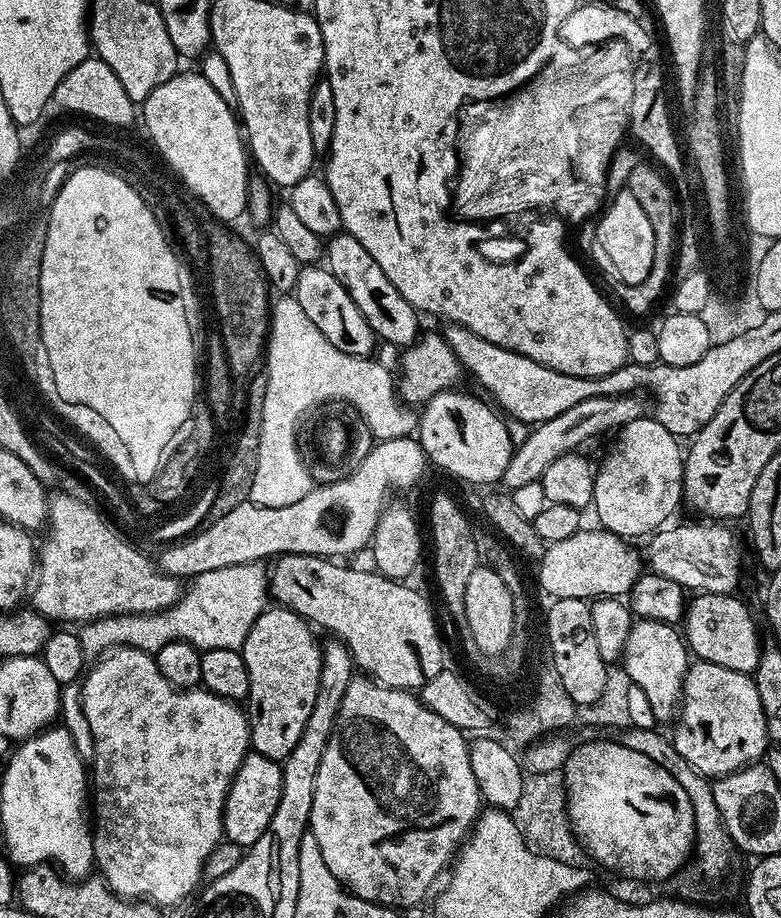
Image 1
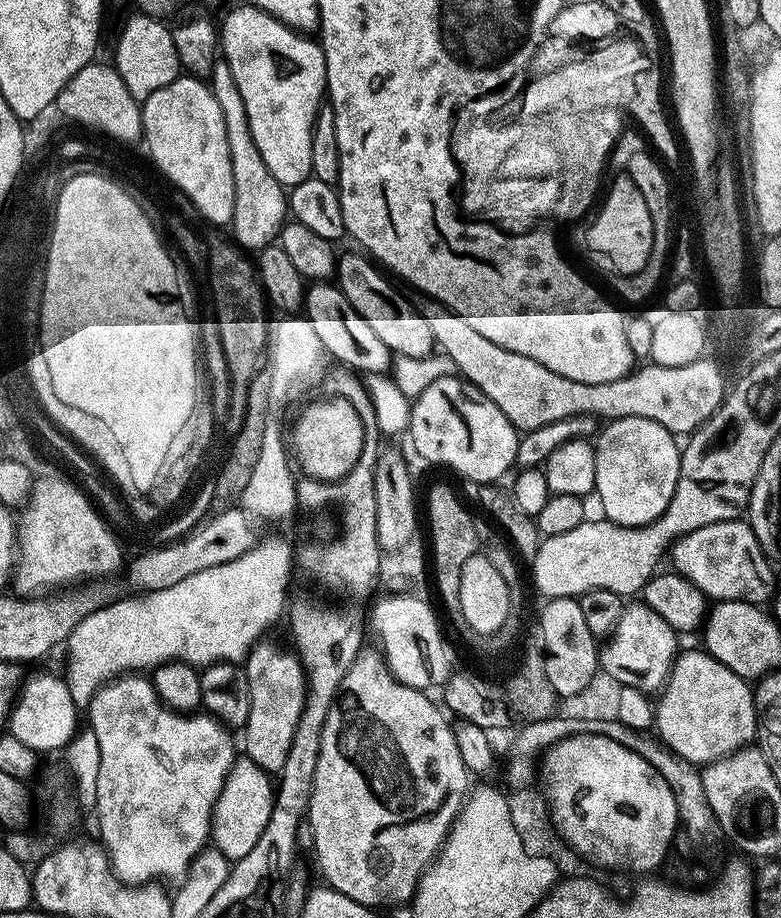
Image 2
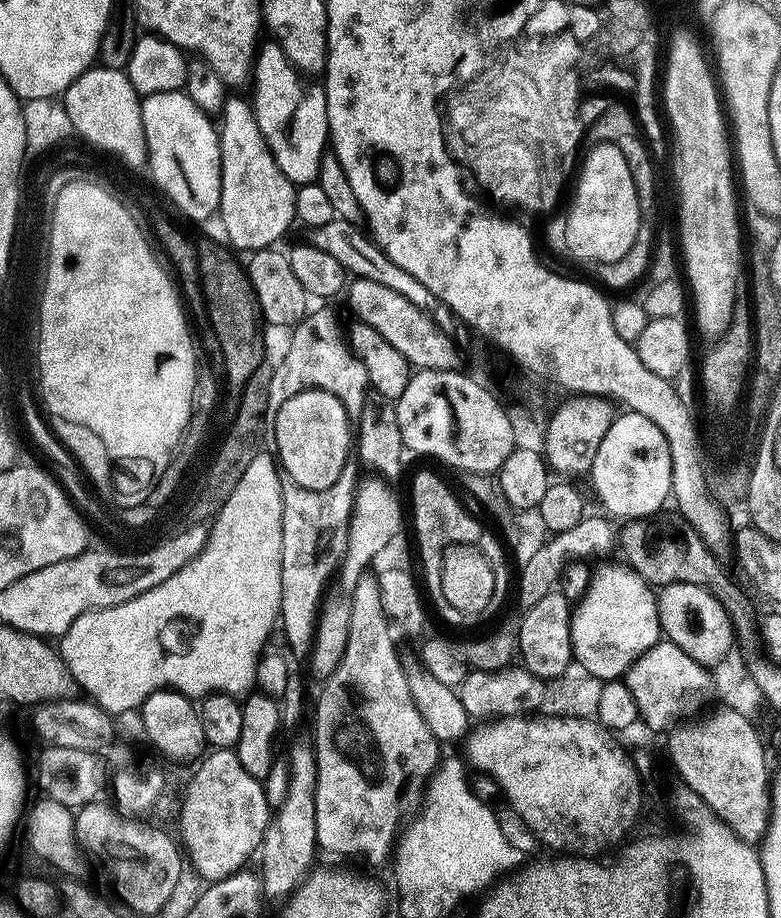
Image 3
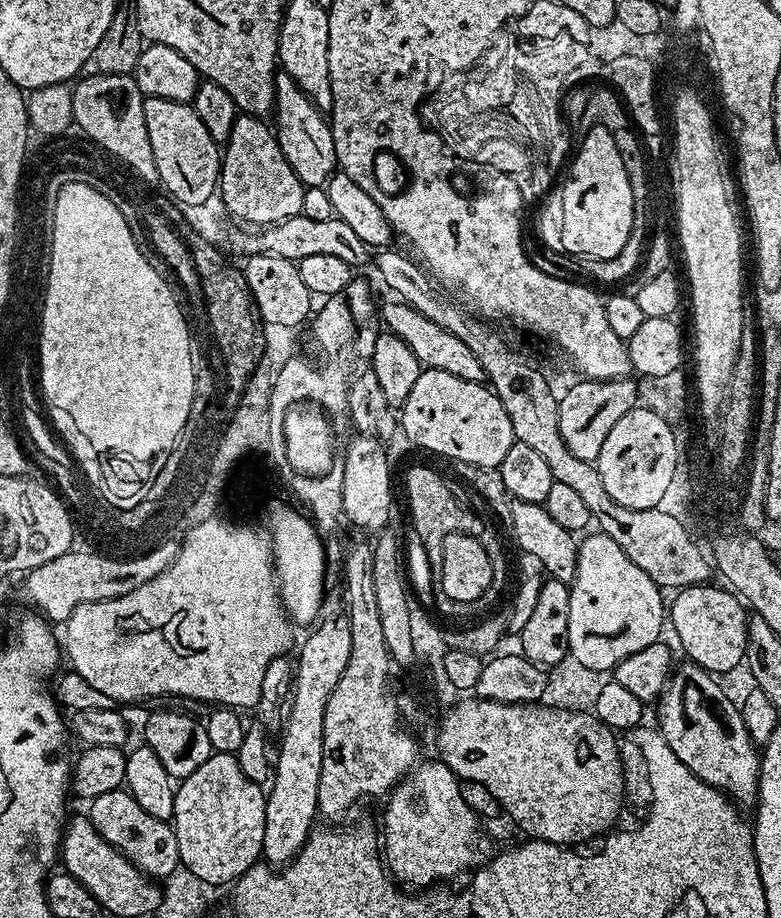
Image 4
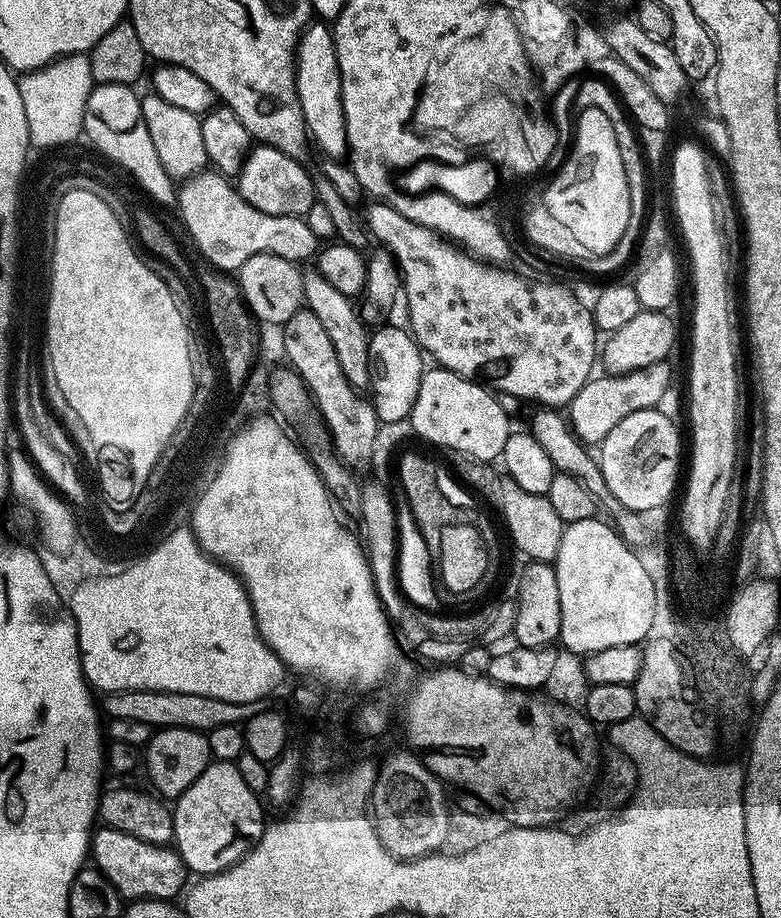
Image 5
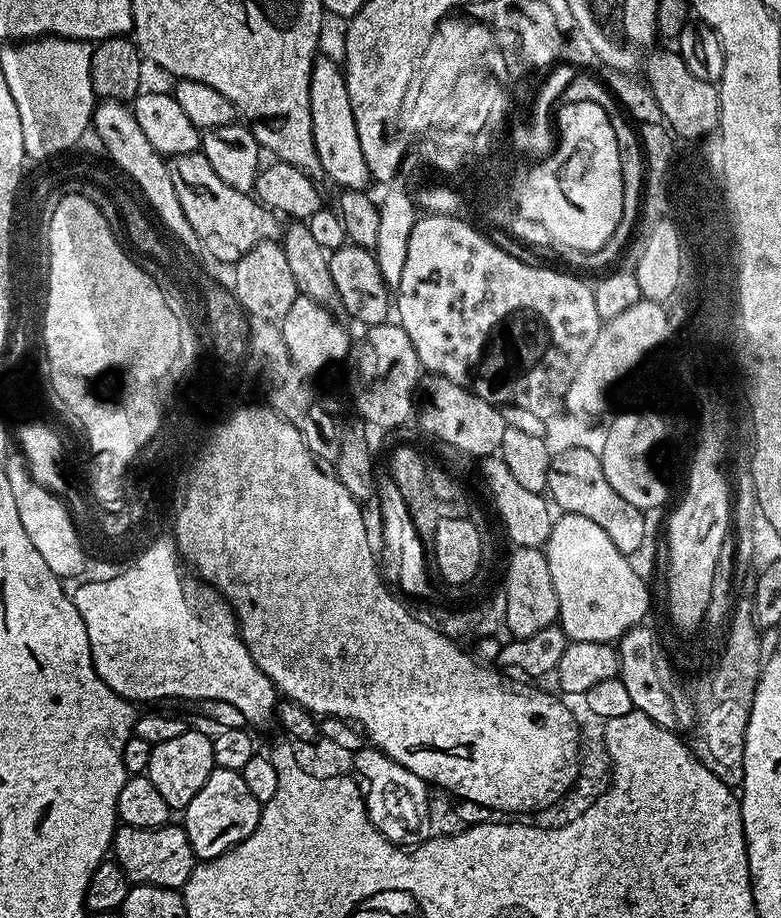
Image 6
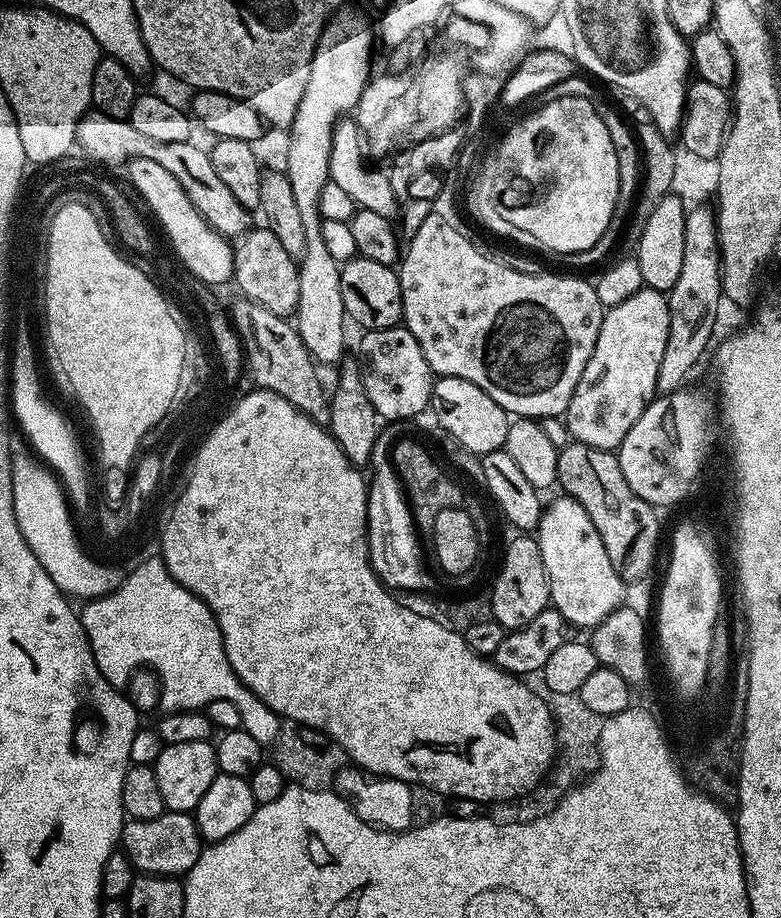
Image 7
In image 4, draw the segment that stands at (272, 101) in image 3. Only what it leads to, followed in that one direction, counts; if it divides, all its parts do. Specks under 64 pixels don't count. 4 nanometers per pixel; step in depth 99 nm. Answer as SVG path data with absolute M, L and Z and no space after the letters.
M283 74L276 77L276 107L274 109L274 131L280 143L286 162L290 162L290 170L298 174L305 188L323 188L328 179L337 171L336 151L332 137L332 125L325 113L306 98L301 88L297 88L292 79Z

